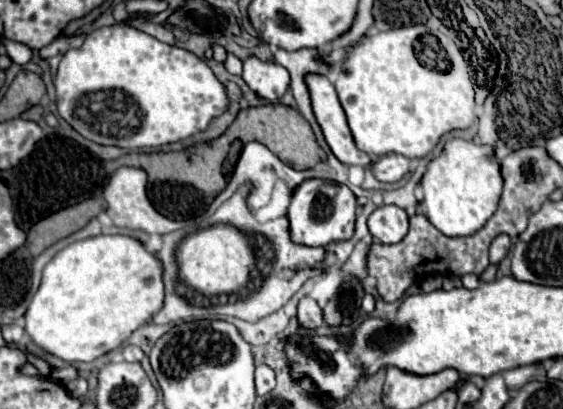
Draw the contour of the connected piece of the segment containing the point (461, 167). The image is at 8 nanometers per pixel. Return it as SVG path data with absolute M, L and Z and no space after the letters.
M456 137L446 141L442 153L430 161L422 187L424 213L430 223L448 237L462 237L476 233L492 217L502 195L504 177L492 145L476 145L474 141Z

